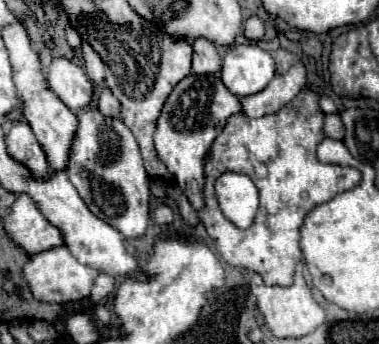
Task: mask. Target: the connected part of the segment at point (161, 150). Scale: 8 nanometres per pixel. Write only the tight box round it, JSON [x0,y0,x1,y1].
[155,76,241,210]

